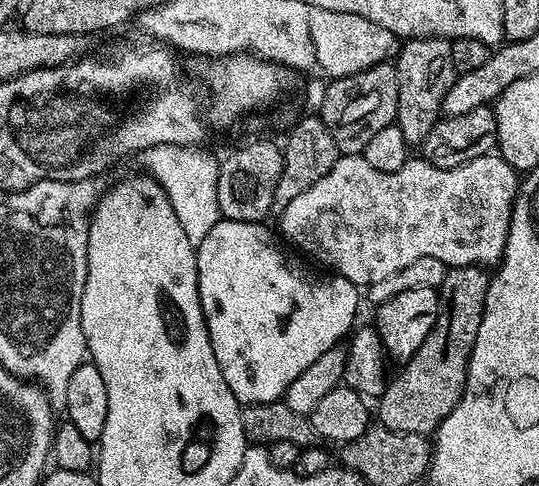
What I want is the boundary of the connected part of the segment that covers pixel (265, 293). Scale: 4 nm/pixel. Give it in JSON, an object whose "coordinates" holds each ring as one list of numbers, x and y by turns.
{"coordinates":[[220,218,219,223,213,225,213,229,209,229,209,234,205,236,205,241,198,243,195,248,199,300,201,301,203,316,207,322,207,332,211,338,213,353,217,357,217,365,221,365,221,377,225,377,225,385,229,385,229,389,233,389,233,393,239,398,240,404,243,405,248,403,273,403,282,400,287,394,289,385,293,385,293,381,300,376,304,369,309,369,309,365,313,365,313,361,317,361,317,357,321,357,321,353,340,346,348,338,349,332,357,323,355,314,359,311,359,295,361,299,360,288,350,283,345,277,334,273,314,275,309,268,303,267,302,261,304,262,304,260,290,250,287,250,288,252,282,251,275,244,275,239,277,240,276,232,272,228,271,232,269,228,263,226,267,225,262,222,246,223,245,221]]}

